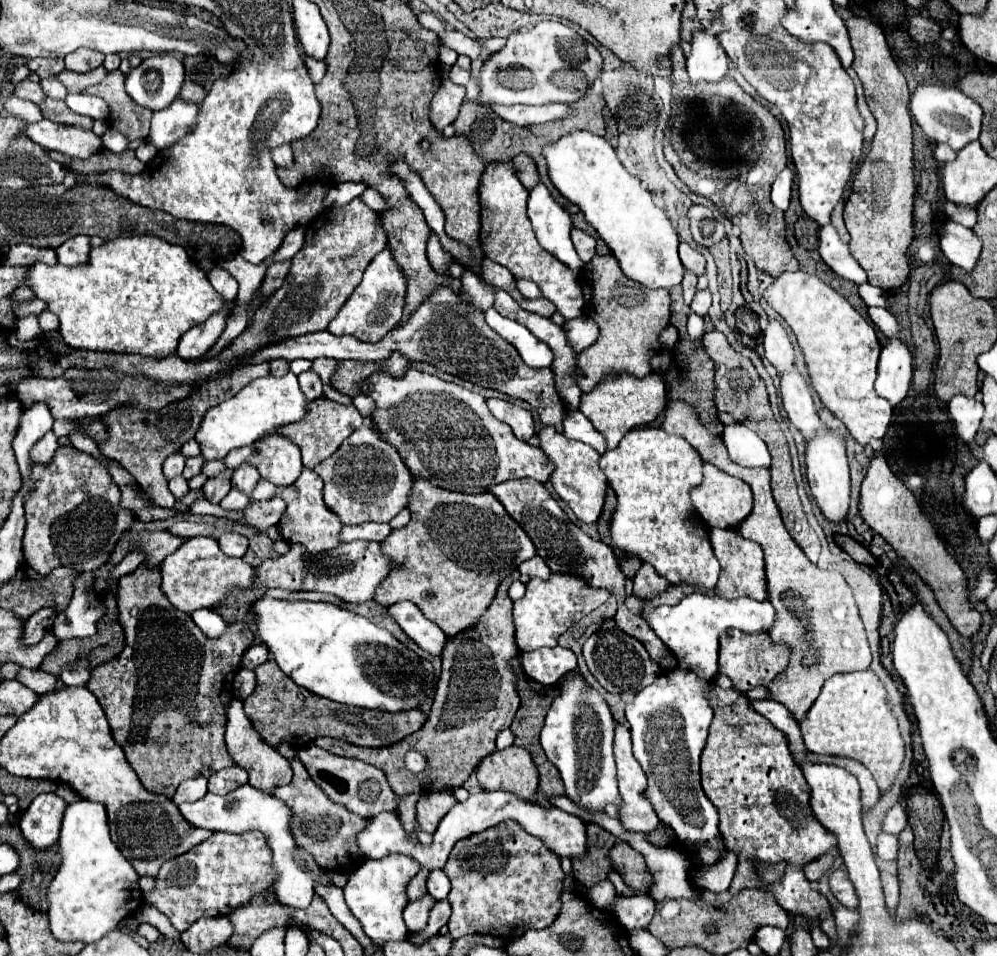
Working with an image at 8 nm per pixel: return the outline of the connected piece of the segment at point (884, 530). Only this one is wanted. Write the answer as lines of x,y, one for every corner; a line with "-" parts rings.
875,452
869,460
869,468
859,492
859,512
863,520
877,534
881,534
883,540
929,584
951,624
963,636
971,636
973,632
977,632
981,626
981,614
977,610
971,610
967,602
967,580
961,566
947,552
931,520
921,512
913,492
891,472
883,452

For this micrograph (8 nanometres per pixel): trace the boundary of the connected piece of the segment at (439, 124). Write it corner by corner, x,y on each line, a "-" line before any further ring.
451,80
441,82
441,86
435,92
435,98
431,102
431,110
429,110
431,124
437,130
443,130
445,126
449,126
457,118
461,102
463,102
463,96
465,96
463,86
457,86

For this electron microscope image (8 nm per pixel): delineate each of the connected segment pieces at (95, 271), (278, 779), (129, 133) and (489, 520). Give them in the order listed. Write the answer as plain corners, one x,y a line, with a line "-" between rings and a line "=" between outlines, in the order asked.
117,236
105,240
101,246
91,248
89,260
77,266
47,266
35,264
27,272
29,286
43,300
53,314
59,316
61,336
71,348
95,350
95,352
117,352
117,354
141,354
155,360
175,354
179,338
193,326
205,322
211,312
223,308
219,294
213,294
211,284
203,270
199,270
179,246
159,240
157,236
=
233,698
227,706
227,732
225,732
225,744
227,744
227,750
233,754
233,760
235,764
239,764
241,768
245,768
249,772
249,784
259,788
259,790
265,790
265,792
273,792
277,786
283,786
283,784
289,784
291,782
291,766
287,762
287,758
283,758
275,748
267,746
259,734
253,730
249,718
245,716
243,712
243,706
241,706
241,700
239,698
=
119,70
109,72
103,82
89,86
85,94
95,94
103,98
111,112
111,124
121,130
129,140
147,138
151,110
143,110
141,106
135,106
135,102
125,92
125,76
=
415,478
411,492
409,492
409,504
407,508
411,510
411,522
401,528
393,530
383,542
383,552
391,556
397,566
379,584
379,590
375,594
375,602
383,606
391,606
399,600
411,600
415,602
421,612
435,622
447,636
455,636
459,630
465,630
473,626
483,610
491,604
491,598
495,596
495,590
499,582
517,570
517,566
537,554
531,538
525,534
525,530
511,520
505,514
505,508
497,498
489,492
485,494
461,494
461,492
451,492
439,486
431,486
429,480
425,478

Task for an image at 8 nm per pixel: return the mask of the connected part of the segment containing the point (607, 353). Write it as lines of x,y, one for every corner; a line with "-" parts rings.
593,256
591,262
583,266
579,278
585,294
585,314
593,318
601,330
597,342
579,354
581,374
577,386
581,392
587,394
599,382
619,374
635,378
649,376
653,372
651,358
663,350
659,334
669,326
669,292
651,290
629,280
613,256

